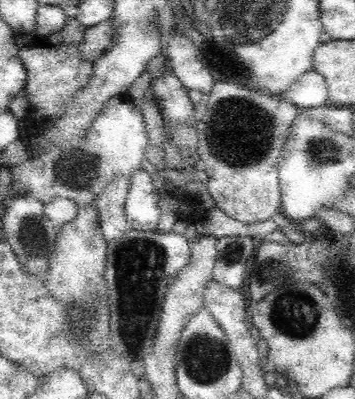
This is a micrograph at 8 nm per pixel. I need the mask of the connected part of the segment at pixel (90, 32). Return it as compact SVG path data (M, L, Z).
M109 18L85 30L83 43L78 47L79 52L86 61L93 63L105 53L105 49L113 45L113 39L115 39L115 26L113 20Z

